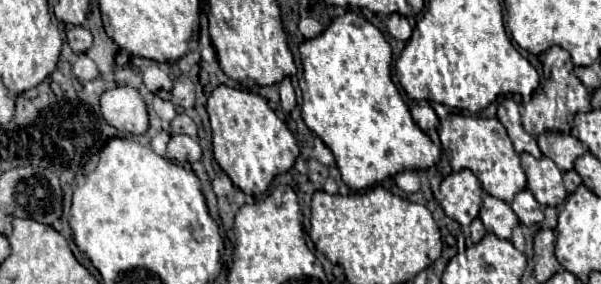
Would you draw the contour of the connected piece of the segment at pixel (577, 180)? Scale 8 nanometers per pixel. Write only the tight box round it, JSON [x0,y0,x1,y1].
[563,170,581,194]

